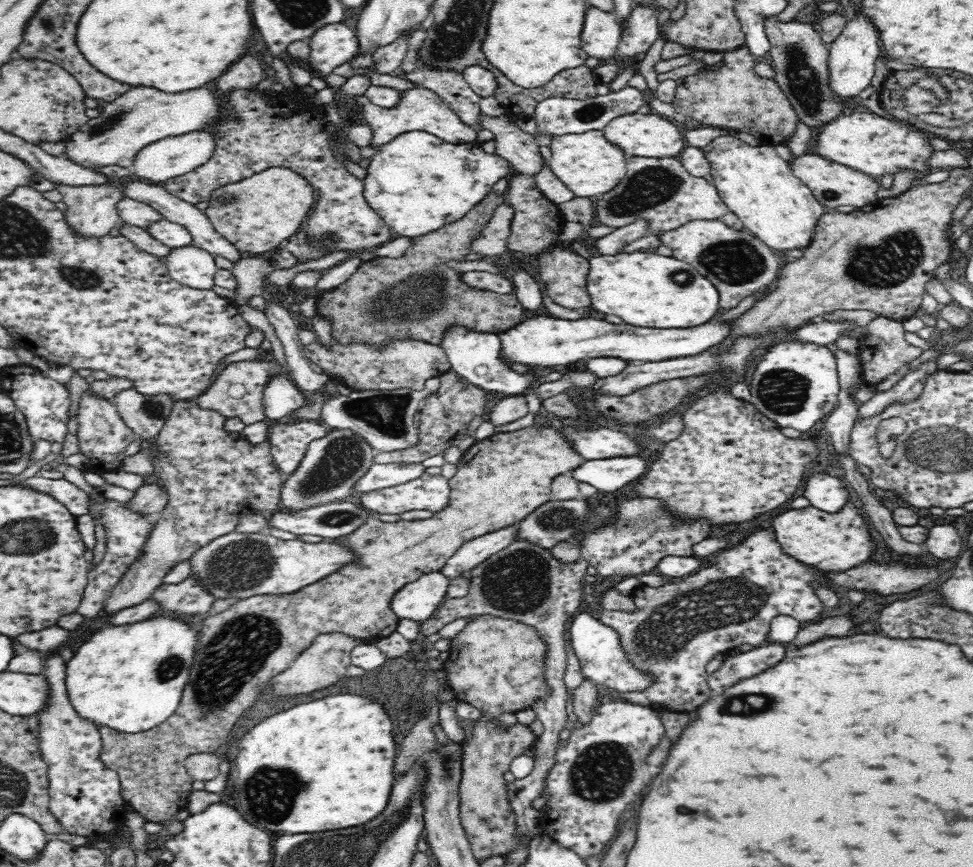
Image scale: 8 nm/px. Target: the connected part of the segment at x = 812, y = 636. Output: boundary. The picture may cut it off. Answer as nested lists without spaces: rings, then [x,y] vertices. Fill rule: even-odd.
[[[848,615],[820,618],[799,630],[794,644],[800,648],[800,646],[806,646],[820,638],[826,638],[826,636],[848,636],[852,626],[854,626],[852,618],[848,618]]]

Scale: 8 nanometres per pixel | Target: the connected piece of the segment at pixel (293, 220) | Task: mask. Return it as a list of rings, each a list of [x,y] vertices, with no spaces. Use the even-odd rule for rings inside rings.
[[[272,167],[240,182],[225,184],[212,192],[203,213],[218,234],[229,240],[240,252],[260,256],[300,230],[302,220],[314,206],[313,186],[298,172]]]

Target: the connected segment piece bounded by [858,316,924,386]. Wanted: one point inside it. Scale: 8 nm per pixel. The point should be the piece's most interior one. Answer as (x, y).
(884, 350)

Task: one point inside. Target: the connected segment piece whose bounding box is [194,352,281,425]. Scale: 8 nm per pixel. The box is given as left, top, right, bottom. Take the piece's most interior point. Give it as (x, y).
(237, 392)

